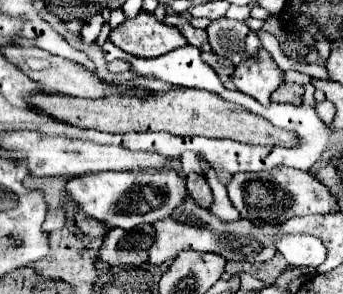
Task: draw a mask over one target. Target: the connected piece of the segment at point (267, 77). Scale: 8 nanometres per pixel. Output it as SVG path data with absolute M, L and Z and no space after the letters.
M262 50L262 58L258 62L246 62L246 66L238 66L234 72L236 90L252 96L262 106L270 104L270 94L282 84L282 70L274 62L274 58Z

